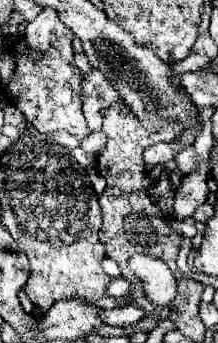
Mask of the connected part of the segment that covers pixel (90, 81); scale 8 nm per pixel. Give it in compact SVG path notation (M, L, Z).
M92 69L92 73L82 77L80 97L82 97L82 111L88 121L88 127L95 132L101 131L100 109L122 101L120 95L116 95L116 89L110 85L110 81L98 69Z

